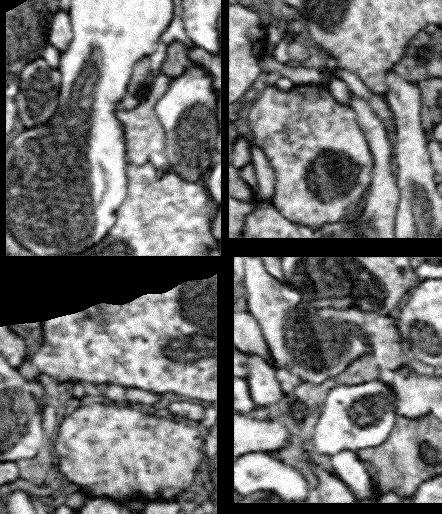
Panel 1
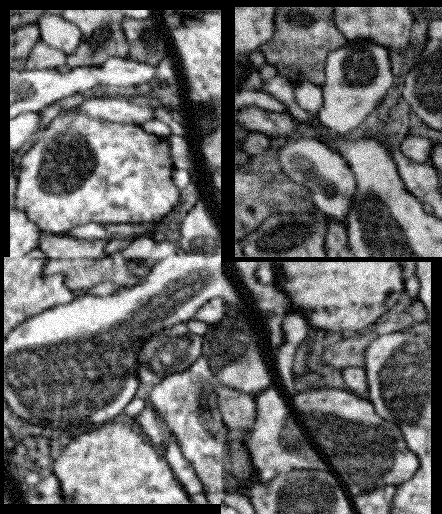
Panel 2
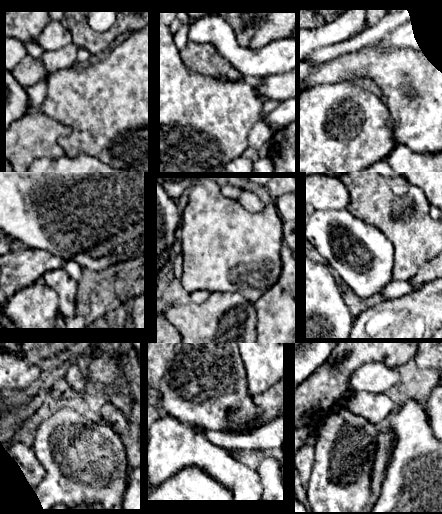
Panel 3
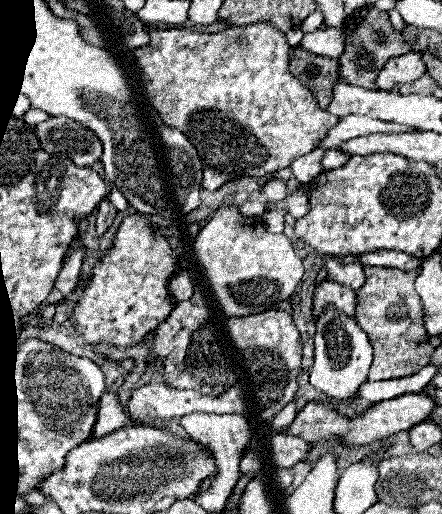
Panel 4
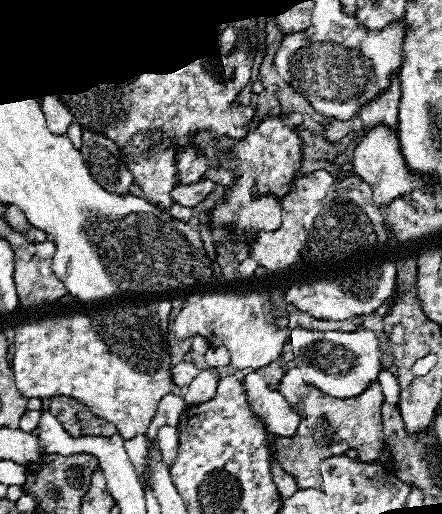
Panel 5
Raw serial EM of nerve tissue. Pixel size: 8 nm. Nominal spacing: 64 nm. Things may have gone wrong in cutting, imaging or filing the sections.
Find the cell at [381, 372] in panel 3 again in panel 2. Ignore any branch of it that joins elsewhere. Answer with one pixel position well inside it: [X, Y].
[418, 148]

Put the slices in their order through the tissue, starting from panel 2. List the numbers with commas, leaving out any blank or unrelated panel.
2, 1, 4, 5, 3

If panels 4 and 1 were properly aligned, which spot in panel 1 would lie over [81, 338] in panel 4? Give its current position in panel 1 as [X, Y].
[63, 425]

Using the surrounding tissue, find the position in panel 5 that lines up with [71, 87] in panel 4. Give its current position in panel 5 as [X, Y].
[56, 183]

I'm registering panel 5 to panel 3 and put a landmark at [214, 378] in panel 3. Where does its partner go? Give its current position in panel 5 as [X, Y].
[358, 233]

